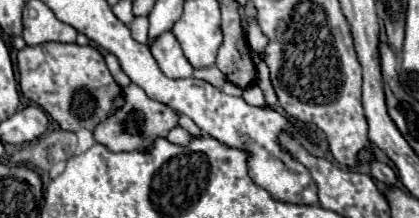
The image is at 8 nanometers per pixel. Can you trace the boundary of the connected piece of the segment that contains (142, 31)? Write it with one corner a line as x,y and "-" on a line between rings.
136,17
130,25
130,31
138,43
146,43
148,41
148,17

